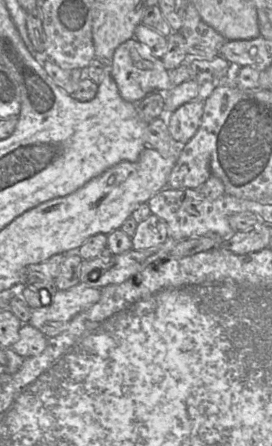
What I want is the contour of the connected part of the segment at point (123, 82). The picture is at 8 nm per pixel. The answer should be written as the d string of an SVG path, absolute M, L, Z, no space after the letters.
M134 37L126 40L115 49L111 64L112 76L119 93L128 102L137 103L149 93L155 91L168 92L174 87L163 61L155 57L148 46Z

